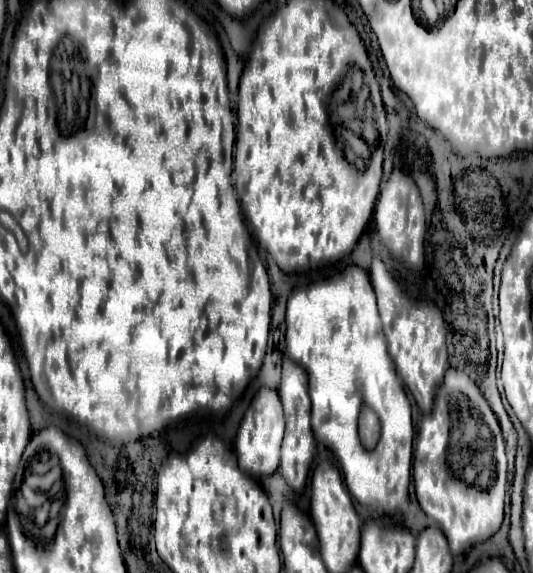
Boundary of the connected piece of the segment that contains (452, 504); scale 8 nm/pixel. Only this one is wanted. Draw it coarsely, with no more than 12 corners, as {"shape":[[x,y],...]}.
{"shape":[[448,370],[418,426],[420,508],[462,554],[504,518],[500,424]]}

